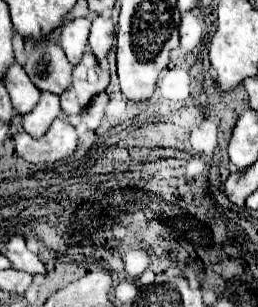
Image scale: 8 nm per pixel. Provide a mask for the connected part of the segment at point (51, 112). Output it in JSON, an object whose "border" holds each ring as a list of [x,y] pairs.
{"border":[[[42,92],[34,112],[28,112],[26,116],[22,116],[22,126],[30,136],[34,136],[34,138],[42,136],[48,130],[48,126],[52,124],[52,120],[60,116],[60,112],[62,112],[62,108],[60,108],[58,96],[54,96],[52,92],[50,94]]]}

